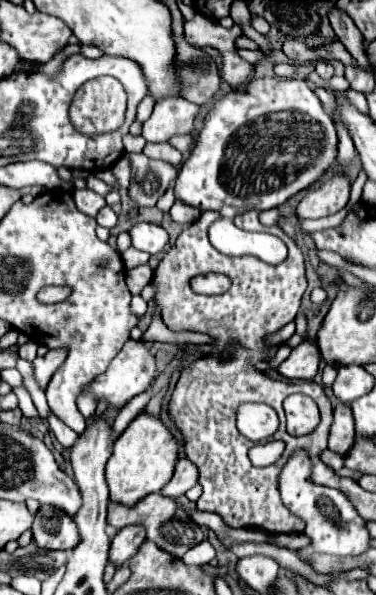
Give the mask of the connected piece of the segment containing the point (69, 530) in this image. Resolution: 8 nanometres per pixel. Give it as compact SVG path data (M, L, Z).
M54 508L54 516L46 522L44 524L32 524L32 528L30 528L34 542L40 548L72 550L80 542L80 534L78 534L74 520L68 514L64 514L62 510Z

